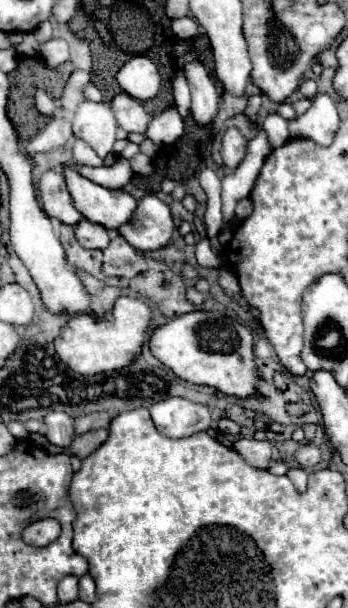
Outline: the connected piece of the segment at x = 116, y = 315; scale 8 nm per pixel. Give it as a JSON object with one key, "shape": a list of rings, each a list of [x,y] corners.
{"shape":[[[119,296],[115,308],[109,314],[77,314],[73,316],[61,334],[55,338],[55,350],[59,358],[83,376],[93,376],[99,372],[113,372],[129,366],[141,354],[143,346],[151,338],[151,308],[139,300],[129,296]]]}

